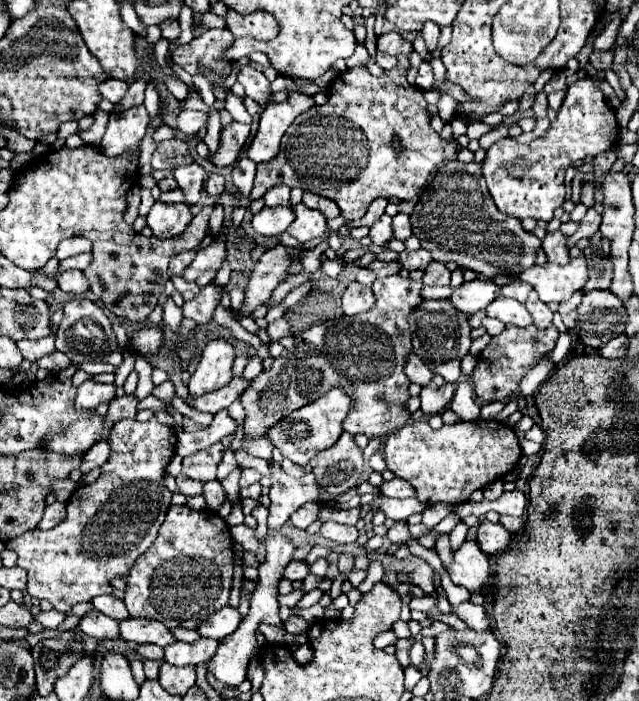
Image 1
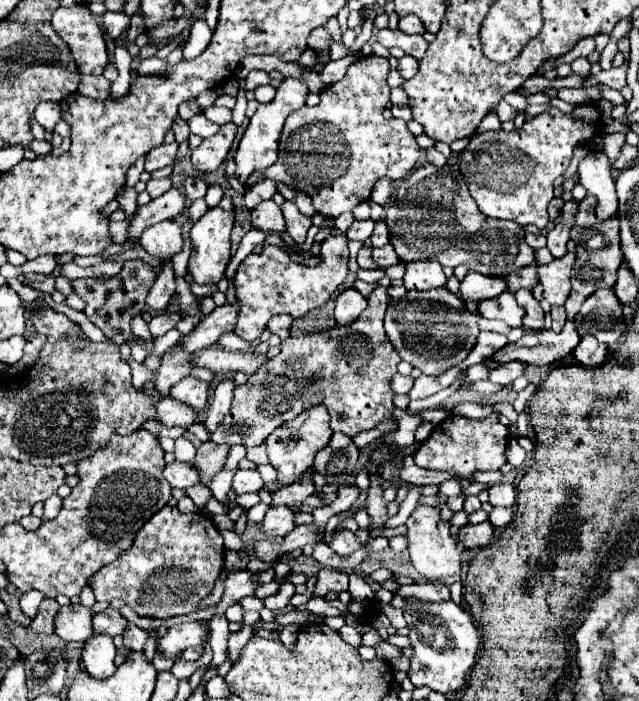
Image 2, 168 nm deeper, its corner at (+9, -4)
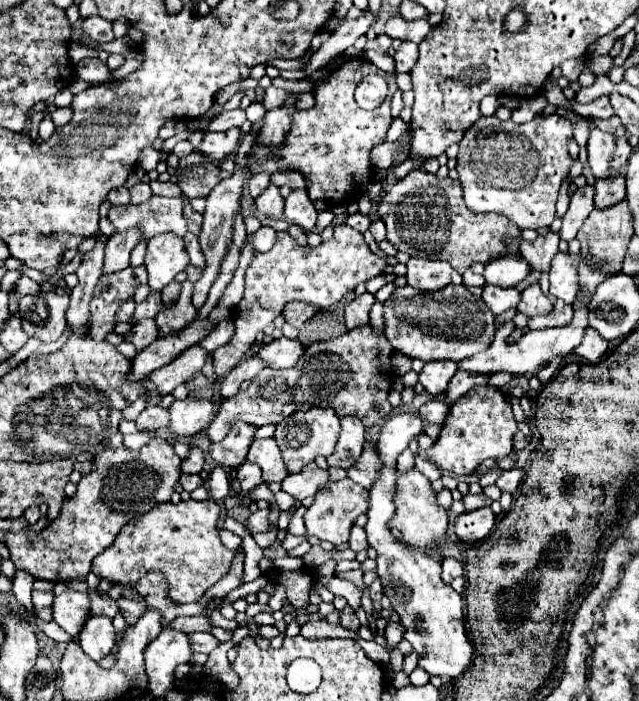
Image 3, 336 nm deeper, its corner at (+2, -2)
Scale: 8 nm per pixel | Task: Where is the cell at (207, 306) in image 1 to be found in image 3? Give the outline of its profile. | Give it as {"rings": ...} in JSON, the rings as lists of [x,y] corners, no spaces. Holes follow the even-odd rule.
{"rings":[[[145,319],[137,325],[131,327],[131,331],[125,335],[125,341],[133,343],[137,347],[137,351],[145,349],[149,343],[153,343],[157,339],[157,325],[153,319]]]}

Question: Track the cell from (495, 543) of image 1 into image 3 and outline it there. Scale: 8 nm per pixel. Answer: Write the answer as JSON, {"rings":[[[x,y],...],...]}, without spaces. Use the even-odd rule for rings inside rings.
{"rings":[[[491,507],[465,511],[455,519],[455,535],[465,543],[477,543],[485,539],[495,527],[495,515]]]}

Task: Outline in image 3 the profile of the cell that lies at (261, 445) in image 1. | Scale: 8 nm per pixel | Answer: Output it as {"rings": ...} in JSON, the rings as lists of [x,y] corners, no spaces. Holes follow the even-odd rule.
{"rings":[[[255,439],[253,445],[249,447],[247,459],[261,467],[261,471],[263,471],[261,477],[267,485],[273,481],[281,483],[289,473],[275,439]]]}

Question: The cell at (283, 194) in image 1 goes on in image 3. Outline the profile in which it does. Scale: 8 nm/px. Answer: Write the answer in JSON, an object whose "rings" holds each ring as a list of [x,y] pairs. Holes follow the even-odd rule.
{"rings":[[[257,173],[257,175],[251,175],[249,179],[249,195],[253,199],[257,199],[257,195],[261,195],[261,191],[269,185],[269,175],[265,173]]]}

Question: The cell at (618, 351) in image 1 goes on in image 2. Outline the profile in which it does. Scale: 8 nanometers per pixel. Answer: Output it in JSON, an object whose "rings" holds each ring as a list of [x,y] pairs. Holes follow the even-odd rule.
{"rings":[[[590,335],[578,343],[578,347],[572,351],[572,355],[584,367],[598,367],[606,359],[608,347]]]}

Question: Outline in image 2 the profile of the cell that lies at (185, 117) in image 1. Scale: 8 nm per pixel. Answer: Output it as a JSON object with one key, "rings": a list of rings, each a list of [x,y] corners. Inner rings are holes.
{"rings":[[[200,113],[200,115],[194,115],[194,117],[188,121],[188,127],[190,127],[190,133],[192,133],[192,135],[198,135],[198,137],[202,137],[202,139],[212,137],[212,135],[220,129],[216,123],[208,121],[202,113]]]}

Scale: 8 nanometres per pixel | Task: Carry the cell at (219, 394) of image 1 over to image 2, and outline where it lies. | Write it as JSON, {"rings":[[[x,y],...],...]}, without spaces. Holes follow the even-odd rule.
{"rings":[[[164,397],[158,403],[158,413],[156,419],[160,419],[168,427],[188,427],[196,423],[198,413],[190,409],[190,405],[182,405],[182,401],[174,401],[172,397]]]}

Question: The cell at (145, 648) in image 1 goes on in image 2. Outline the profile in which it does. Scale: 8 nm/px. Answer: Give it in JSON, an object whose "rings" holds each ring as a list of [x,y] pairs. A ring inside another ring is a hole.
{"rings":[[[130,625],[128,631],[124,633],[124,647],[130,651],[142,651],[144,643],[148,639],[148,633],[136,625]]]}

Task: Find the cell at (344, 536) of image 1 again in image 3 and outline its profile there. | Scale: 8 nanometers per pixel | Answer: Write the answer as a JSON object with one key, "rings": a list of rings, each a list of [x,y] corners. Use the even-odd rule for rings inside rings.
{"rings":[[[353,527],[351,529],[351,537],[349,537],[349,547],[357,553],[357,551],[361,551],[361,549],[367,549],[369,545],[367,545],[367,533],[365,533],[365,529],[363,527]]]}

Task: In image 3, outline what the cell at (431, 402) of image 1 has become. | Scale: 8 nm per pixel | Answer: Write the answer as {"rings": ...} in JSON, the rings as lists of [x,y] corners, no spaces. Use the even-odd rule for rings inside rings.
{"rings":[[[433,361],[425,363],[419,373],[419,381],[429,395],[439,395],[445,391],[449,379],[455,375],[457,363],[455,361]]]}

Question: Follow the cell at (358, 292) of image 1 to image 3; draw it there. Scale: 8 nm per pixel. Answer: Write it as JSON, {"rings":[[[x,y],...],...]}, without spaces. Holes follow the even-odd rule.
{"rings":[[[363,293],[357,295],[345,309],[345,325],[347,329],[355,329],[355,327],[363,327],[369,323],[369,311],[375,303],[375,297],[371,293]]]}

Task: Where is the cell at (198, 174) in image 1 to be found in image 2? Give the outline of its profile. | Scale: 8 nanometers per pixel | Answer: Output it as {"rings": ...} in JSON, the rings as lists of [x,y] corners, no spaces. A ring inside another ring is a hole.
{"rings":[[[172,187],[162,197],[156,197],[148,205],[140,207],[136,219],[130,223],[128,239],[140,239],[146,227],[166,219],[176,219],[184,211],[186,211],[186,197],[178,187]]]}

